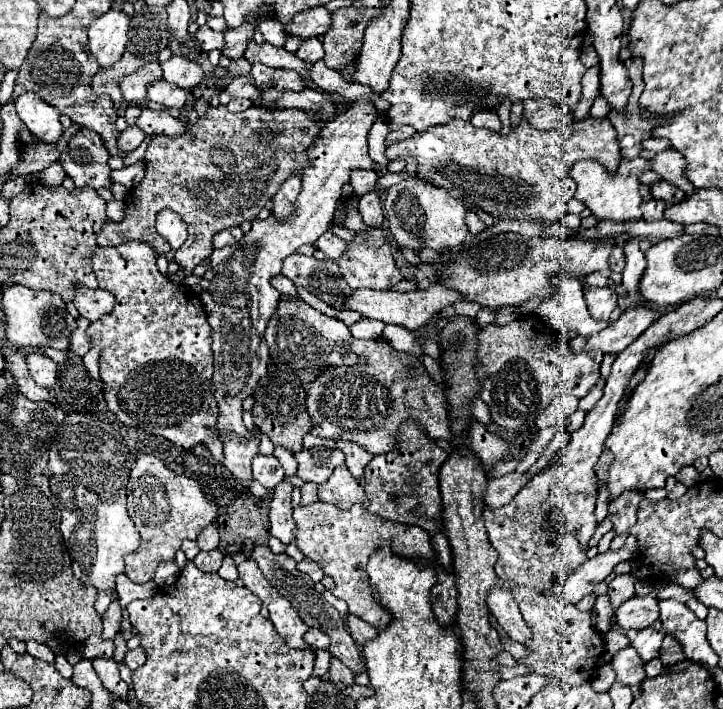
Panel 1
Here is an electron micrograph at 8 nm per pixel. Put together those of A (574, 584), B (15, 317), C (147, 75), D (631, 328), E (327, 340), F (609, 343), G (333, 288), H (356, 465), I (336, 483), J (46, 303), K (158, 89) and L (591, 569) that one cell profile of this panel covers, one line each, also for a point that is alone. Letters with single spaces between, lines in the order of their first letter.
A L
B J
C
D F
E
G
H
I
K

